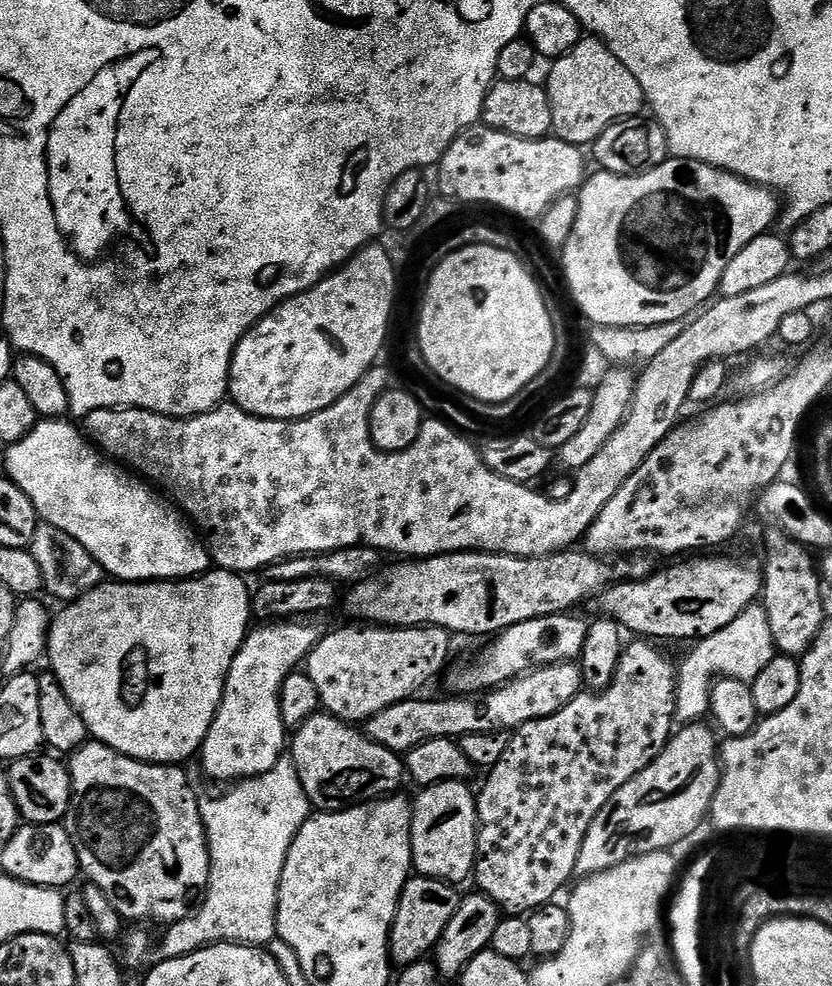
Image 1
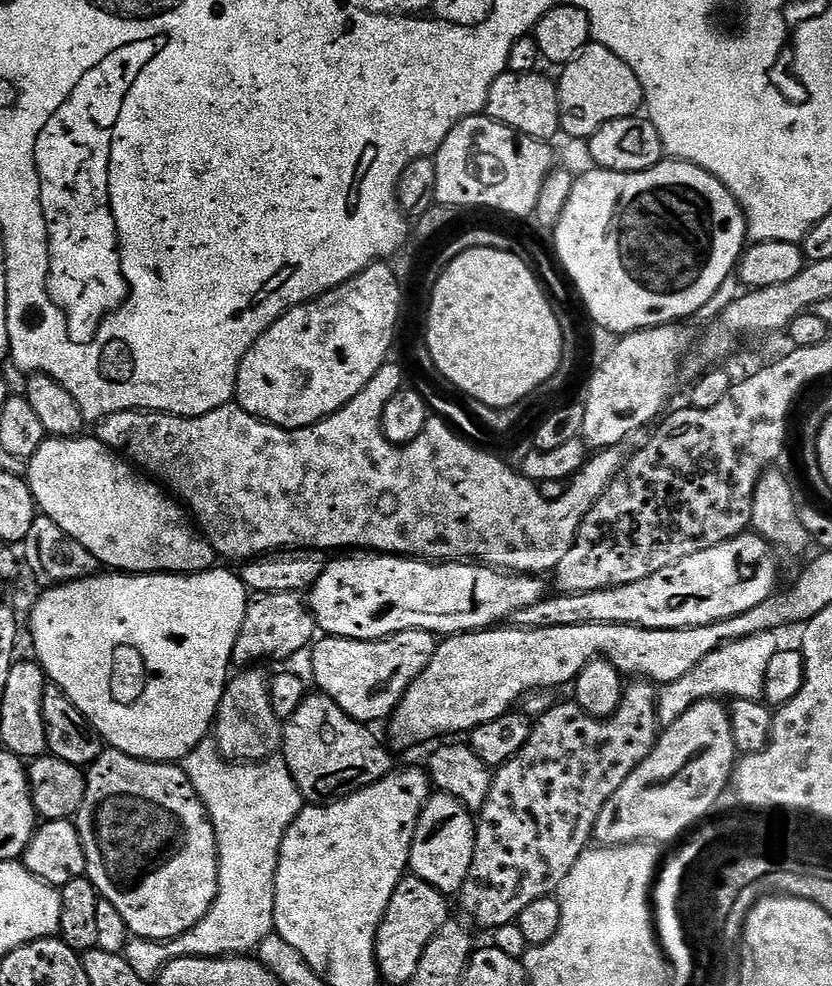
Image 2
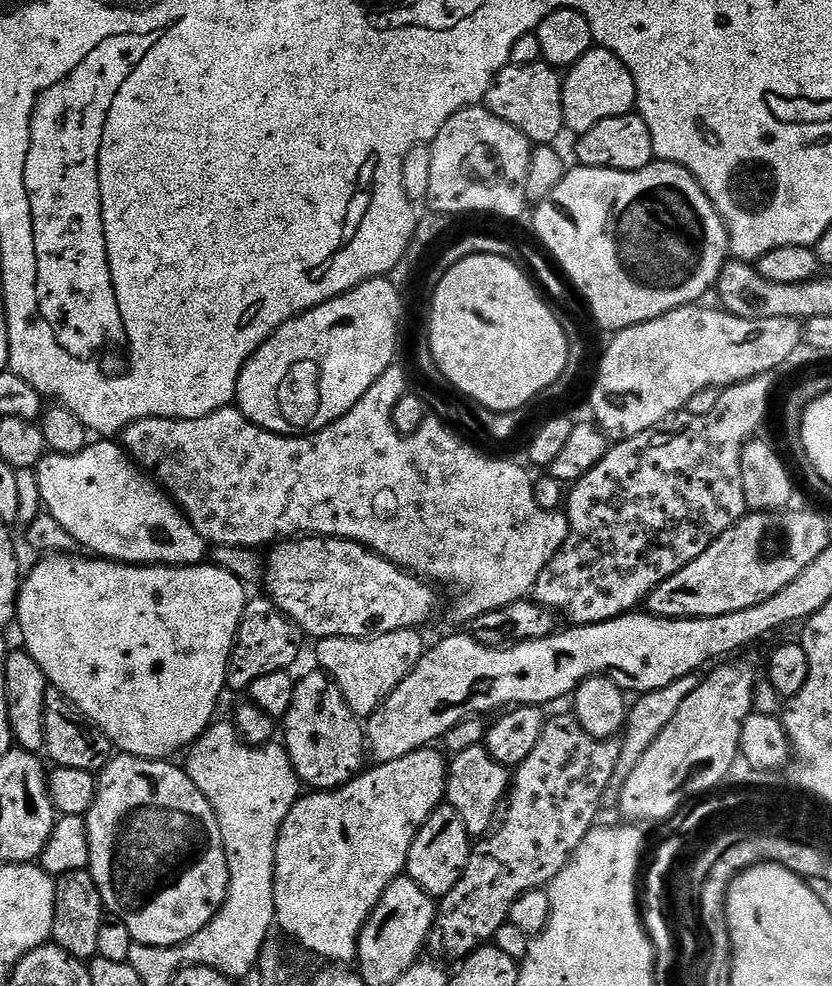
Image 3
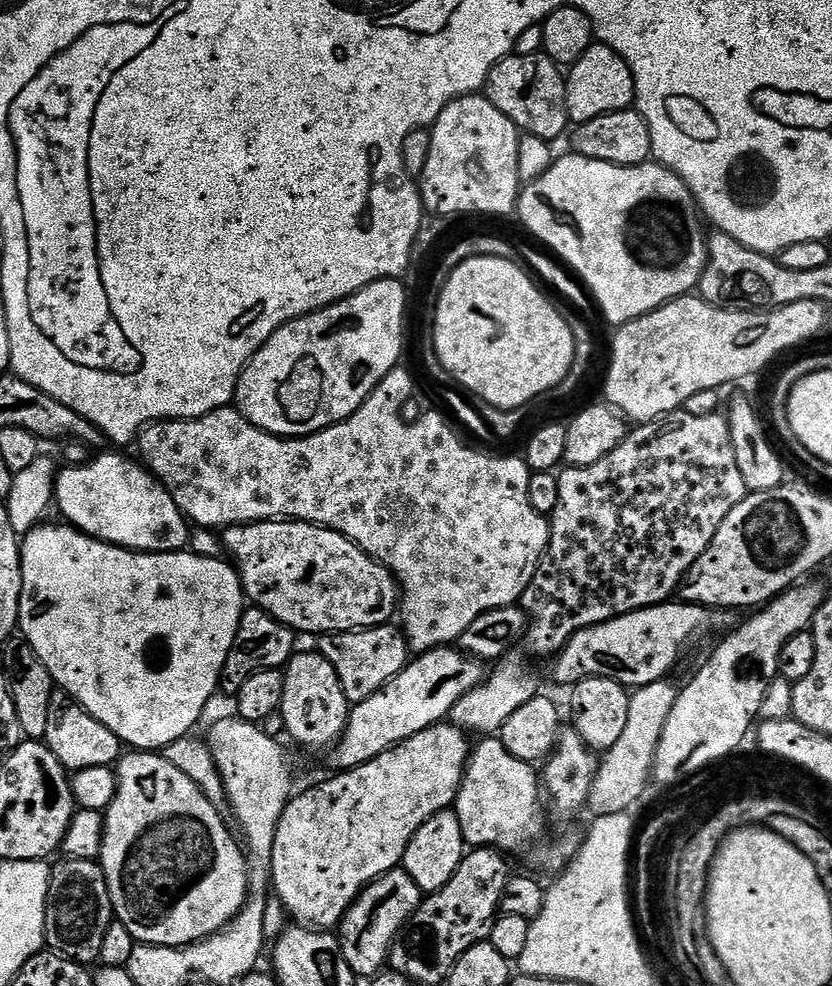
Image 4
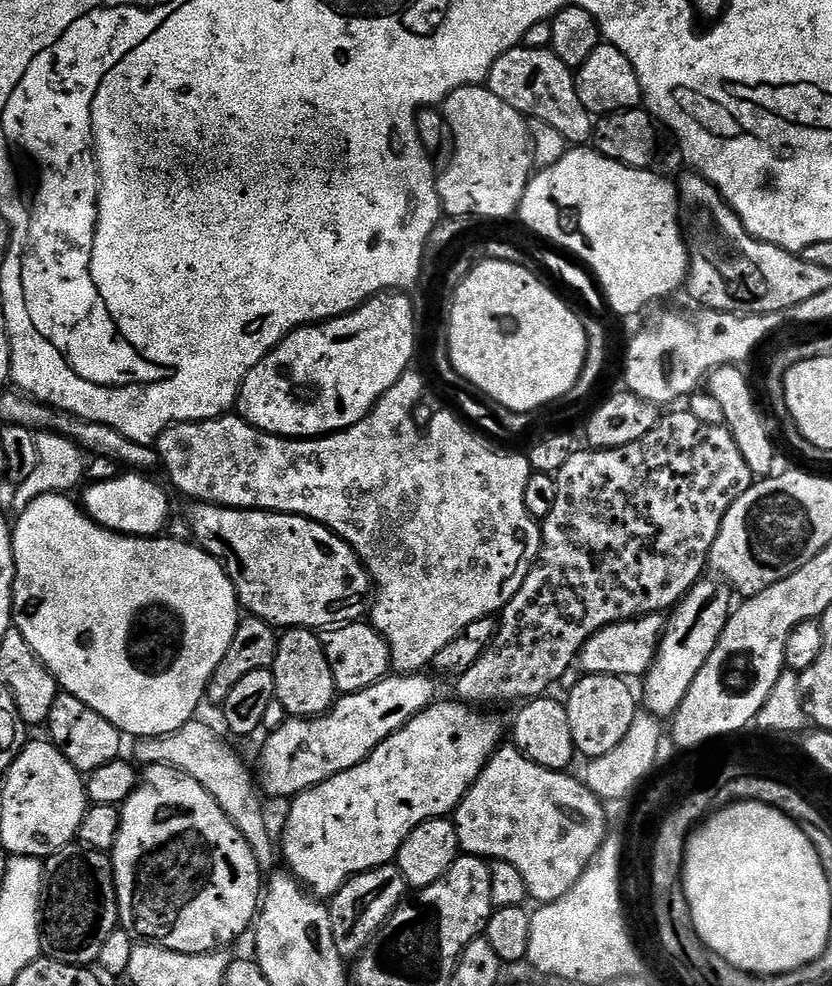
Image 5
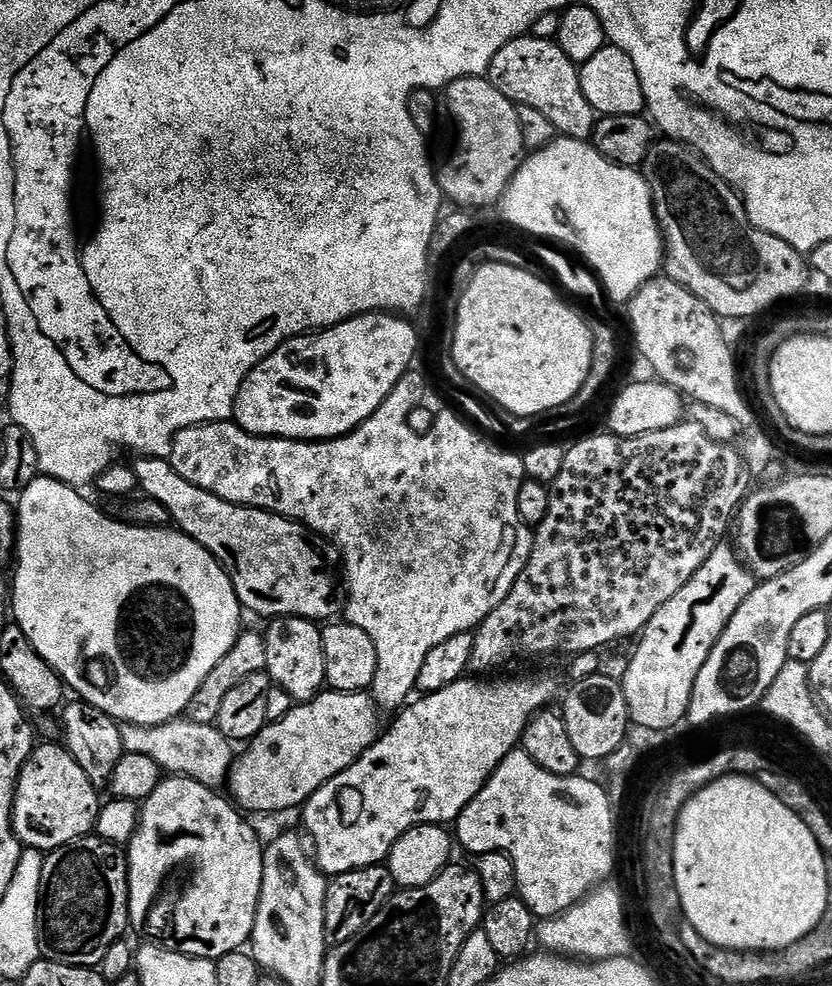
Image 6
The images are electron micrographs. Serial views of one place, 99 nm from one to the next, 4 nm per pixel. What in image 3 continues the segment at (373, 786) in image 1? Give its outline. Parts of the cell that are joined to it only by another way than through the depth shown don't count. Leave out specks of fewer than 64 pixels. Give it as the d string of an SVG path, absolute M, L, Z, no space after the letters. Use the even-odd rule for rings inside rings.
M315 670L296 681L294 702L282 721L282 743L288 750L292 769L301 785L309 789L330 792L349 784L365 771L366 728L361 717L355 716L338 686L328 673Z

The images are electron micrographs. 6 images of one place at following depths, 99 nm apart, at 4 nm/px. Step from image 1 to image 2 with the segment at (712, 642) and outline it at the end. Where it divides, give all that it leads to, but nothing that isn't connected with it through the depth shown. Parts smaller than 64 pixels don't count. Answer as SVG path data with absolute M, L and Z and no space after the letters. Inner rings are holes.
M776 632L750 634L746 638L738 638L729 644L722 644L712 654L706 654L690 674L682 674L678 682L670 682L659 689L656 702L656 713L661 722L671 722L680 713L690 710L690 706L700 700L713 698L731 698L732 700L760 700L764 695L766 682L766 666L770 666L770 658L781 651L779 635Z

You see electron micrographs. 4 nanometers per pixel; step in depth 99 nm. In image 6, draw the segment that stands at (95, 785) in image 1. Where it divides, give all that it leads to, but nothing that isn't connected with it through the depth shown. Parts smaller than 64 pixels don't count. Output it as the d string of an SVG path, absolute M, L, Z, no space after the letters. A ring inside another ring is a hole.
M169 775L161 779L160 785L139 805L140 821L136 826L136 833L132 835L132 841L126 845L128 857L128 923L131 931L137 932L141 941L156 944L178 954L186 954L194 958L216 961L222 958L222 954L239 952L251 941L254 922L256 921L256 907L260 901L262 890L262 870L264 869L265 845L260 844L256 832L243 820L241 809L227 795L219 796L221 793L215 788L207 788L202 782L194 782L185 776Z

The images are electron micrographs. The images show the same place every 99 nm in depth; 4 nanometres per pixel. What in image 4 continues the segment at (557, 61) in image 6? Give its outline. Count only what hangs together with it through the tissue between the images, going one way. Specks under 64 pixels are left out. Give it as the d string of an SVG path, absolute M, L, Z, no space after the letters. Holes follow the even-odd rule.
M509 54L496 63L482 89L490 103L498 106L521 133L556 142L570 128L566 106L566 76L561 65L554 63L547 54L518 56Z

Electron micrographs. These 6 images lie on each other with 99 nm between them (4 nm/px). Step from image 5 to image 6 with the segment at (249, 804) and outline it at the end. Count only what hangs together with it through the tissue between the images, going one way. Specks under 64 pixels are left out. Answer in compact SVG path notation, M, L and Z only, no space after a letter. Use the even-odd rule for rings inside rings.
M177 718L158 726L120 724L120 729L124 751L146 754L146 758L158 762L161 773L185 776L194 782L202 782L207 788L215 789L219 789L228 779L228 771L234 763L234 744L217 730L215 724Z

